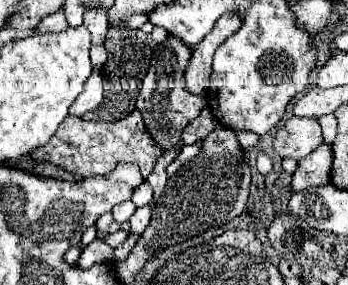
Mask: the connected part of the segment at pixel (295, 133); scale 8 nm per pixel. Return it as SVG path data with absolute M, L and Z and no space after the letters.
M291 117L273 137L273 149L281 157L289 157L295 161L313 153L321 143L321 125L317 119Z

